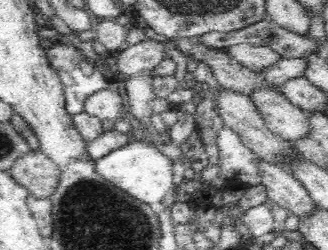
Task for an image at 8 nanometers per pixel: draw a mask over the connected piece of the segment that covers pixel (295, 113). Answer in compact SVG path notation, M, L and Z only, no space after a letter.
M269 86L253 89L249 96L257 113L264 119L265 125L273 134L281 137L283 141L292 142L305 137L309 133L308 114L305 113L305 110L297 107L297 104L291 103L289 98L285 97L277 88Z

